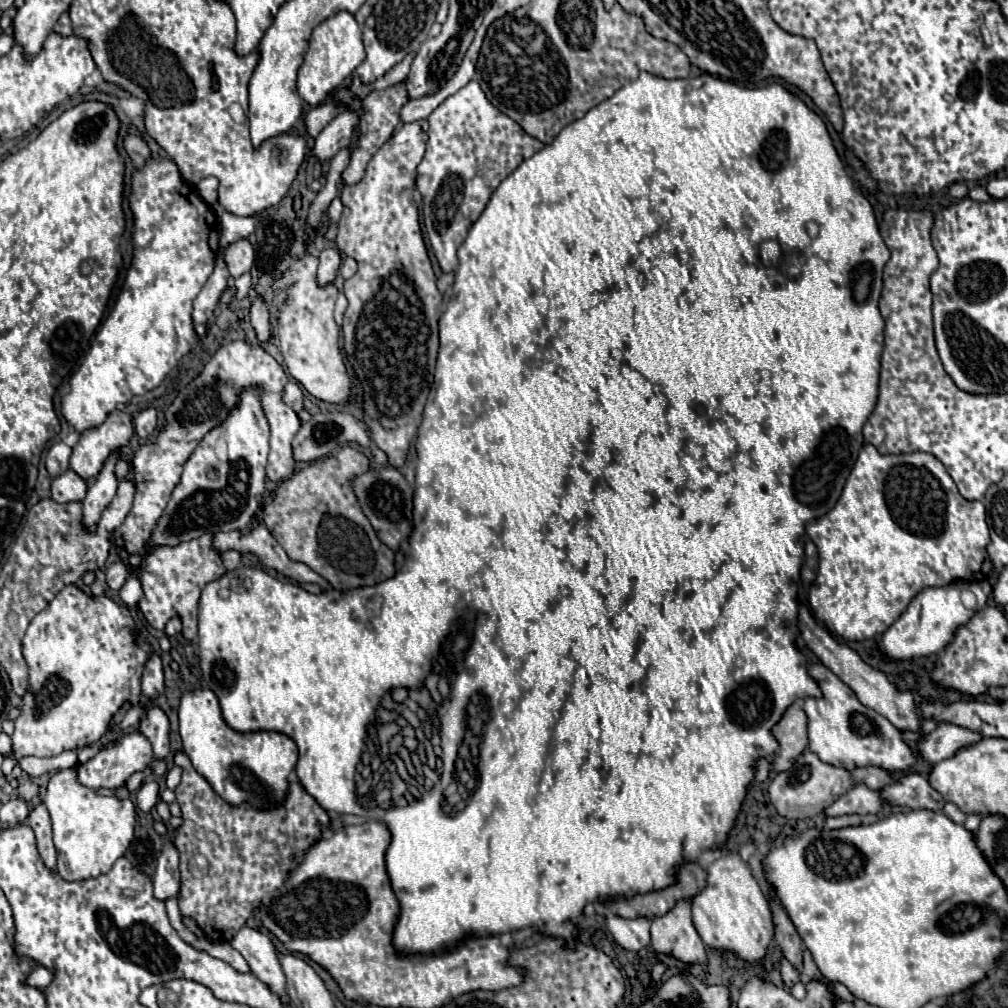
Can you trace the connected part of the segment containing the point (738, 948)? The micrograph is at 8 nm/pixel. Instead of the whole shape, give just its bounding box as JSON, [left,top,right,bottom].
[690,854,774,962]

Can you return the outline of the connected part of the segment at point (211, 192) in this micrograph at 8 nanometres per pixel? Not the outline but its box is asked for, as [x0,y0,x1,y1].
[198,176,218,204]

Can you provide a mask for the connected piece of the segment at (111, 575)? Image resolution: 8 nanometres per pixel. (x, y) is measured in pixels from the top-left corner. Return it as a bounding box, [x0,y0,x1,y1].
[106,562,128,590]

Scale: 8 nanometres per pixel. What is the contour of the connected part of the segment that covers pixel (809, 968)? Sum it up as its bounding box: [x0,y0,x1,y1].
[802,950,832,990]

